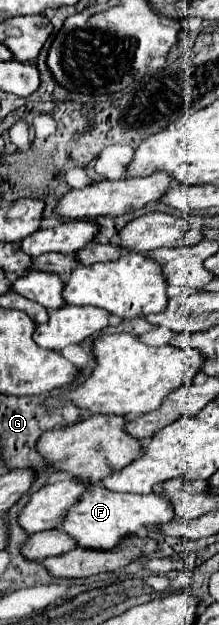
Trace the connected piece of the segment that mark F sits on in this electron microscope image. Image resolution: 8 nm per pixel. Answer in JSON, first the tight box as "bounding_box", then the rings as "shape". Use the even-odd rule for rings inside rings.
{"bounding_box":[62,483,174,549],"shape":[[[94,483],[92,489],[80,497],[80,501],[70,509],[70,513],[64,519],[62,531],[70,533],[80,547],[86,549],[112,549],[116,547],[124,537],[142,533],[150,525],[164,525],[172,521],[174,507],[172,501],[160,493],[148,493],[148,495],[134,495],[134,493],[114,493],[106,489],[102,483]]]}

